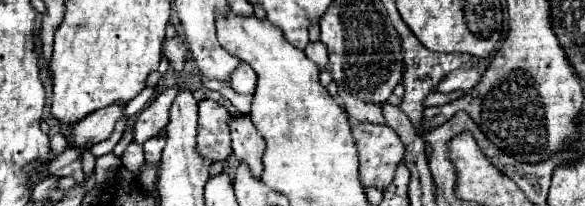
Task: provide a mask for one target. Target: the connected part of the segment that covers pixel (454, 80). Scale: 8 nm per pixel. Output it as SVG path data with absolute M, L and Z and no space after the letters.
M458 68L450 74L444 76L444 80L434 88L434 92L454 92L454 90L464 90L470 92L474 88L474 84L480 82L480 72L476 68Z

